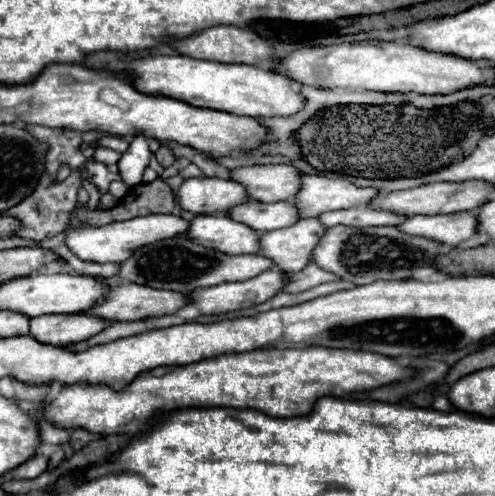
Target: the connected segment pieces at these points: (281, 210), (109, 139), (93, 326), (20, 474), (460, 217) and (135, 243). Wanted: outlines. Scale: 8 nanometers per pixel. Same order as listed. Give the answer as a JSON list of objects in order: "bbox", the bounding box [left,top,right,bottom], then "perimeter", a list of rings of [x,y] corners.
[{"bbox":[229,202,299,232],"perimeter":[[[247,202],[241,206],[235,206],[229,212],[231,218],[237,222],[243,222],[251,226],[257,232],[269,232],[269,230],[279,230],[283,226],[293,226],[299,220],[299,210],[295,210],[293,202],[273,202],[273,204],[263,204],[263,202]]]},{"bbox":[97,136,129,152],"perimeter":[[[105,136],[105,138],[101,138],[97,144],[99,144],[99,146],[105,146],[105,148],[113,148],[113,150],[117,150],[117,152],[125,152],[125,150],[129,148],[129,144],[127,144],[123,138],[119,138],[119,136]]]},{"bbox":[31,314,111,346],"perimeter":[[[51,314],[31,318],[31,336],[43,344],[67,346],[83,342],[101,330],[105,330],[111,322],[103,318],[95,318],[89,314]]]},{"bbox":[13,454,47,480],"perimeter":[[[37,454],[31,460],[27,460],[21,466],[17,466],[13,470],[13,478],[17,478],[17,480],[33,480],[39,474],[43,474],[45,470],[47,470],[47,458],[43,454]]]},{"bbox":[397,212,479,246],"perimeter":[[[455,212],[455,214],[441,214],[441,216],[411,216],[403,224],[399,224],[397,228],[401,228],[407,234],[413,234],[413,236],[425,236],[425,238],[437,240],[441,244],[457,246],[457,244],[475,236],[477,224],[479,224],[479,220],[477,220],[475,212]]]},{"bbox":[67,214,189,262],"perimeter":[[[151,214],[151,216],[141,216],[141,218],[131,218],[125,222],[113,222],[101,228],[91,228],[87,224],[79,226],[79,228],[67,228],[67,246],[71,248],[73,254],[77,254],[81,260],[89,260],[89,262],[125,262],[127,258],[131,258],[131,254],[139,248],[139,246],[147,246],[151,242],[159,242],[159,240],[167,240],[167,238],[175,238],[179,234],[185,234],[189,230],[189,222],[185,218],[179,218],[175,214]]]}]

